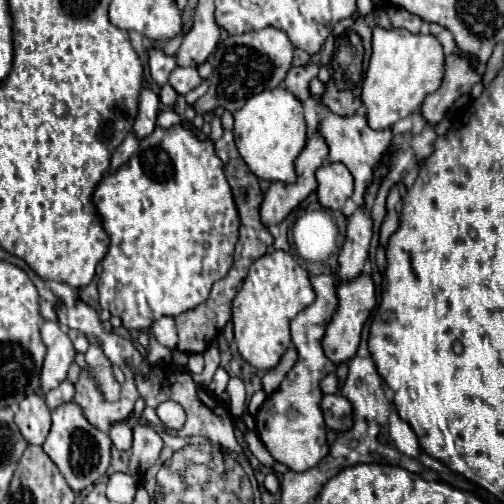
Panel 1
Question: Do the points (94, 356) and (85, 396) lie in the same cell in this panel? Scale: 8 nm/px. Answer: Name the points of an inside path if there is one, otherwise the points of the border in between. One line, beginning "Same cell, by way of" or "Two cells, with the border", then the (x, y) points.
Two cells, with the border (87, 367), (108, 401), (117, 401), (120, 398), (121, 385)

